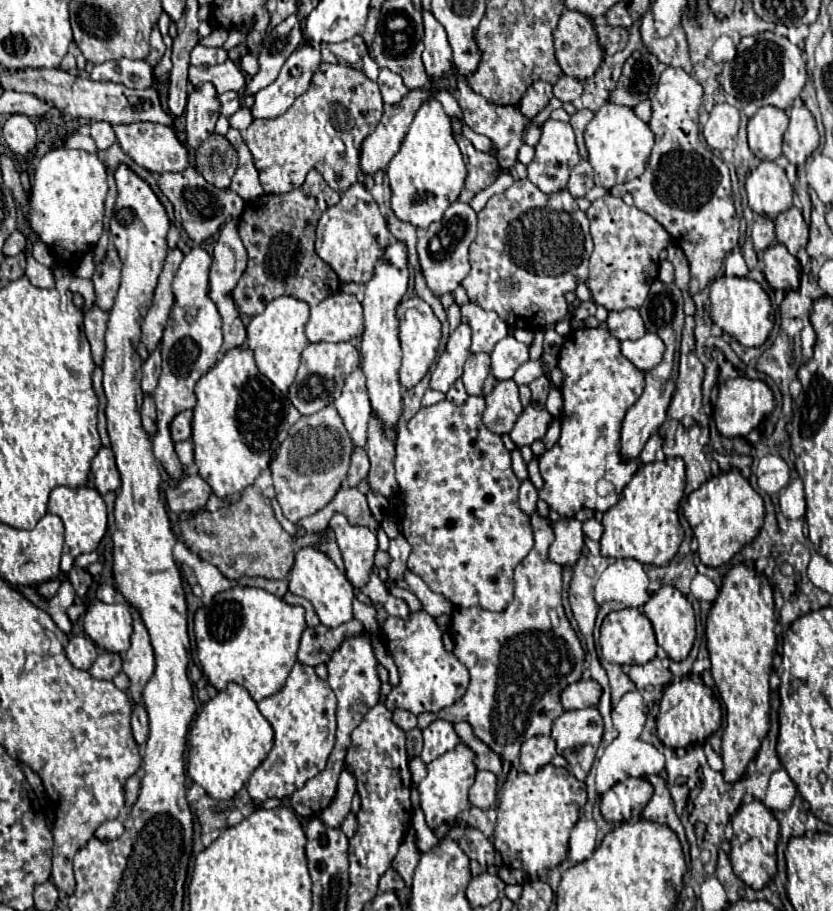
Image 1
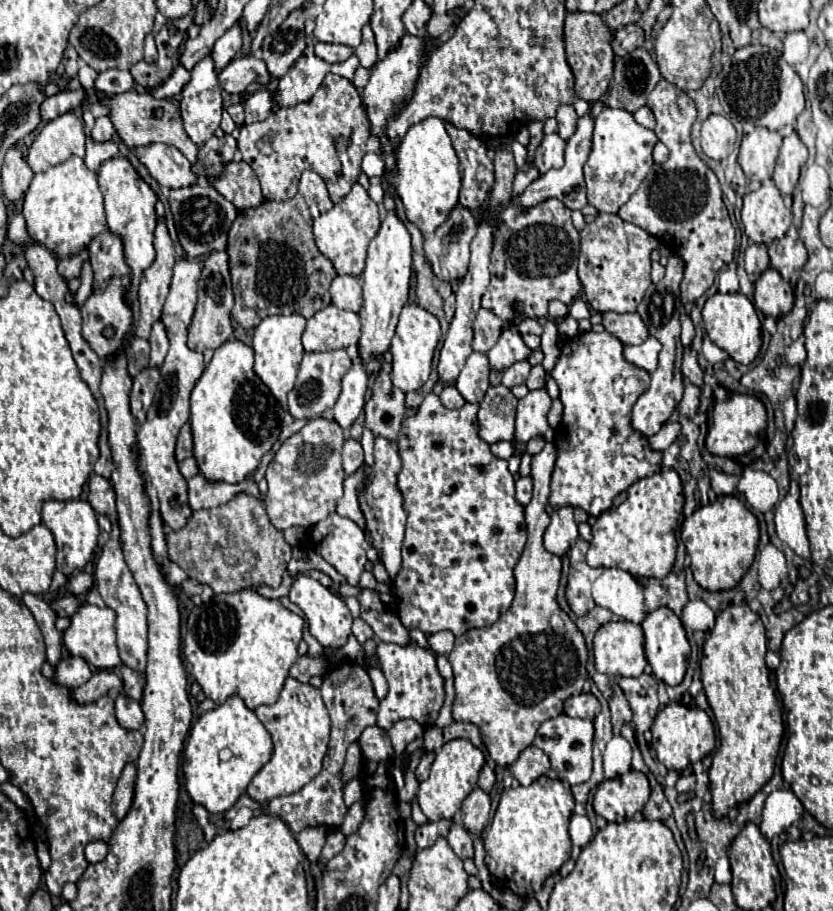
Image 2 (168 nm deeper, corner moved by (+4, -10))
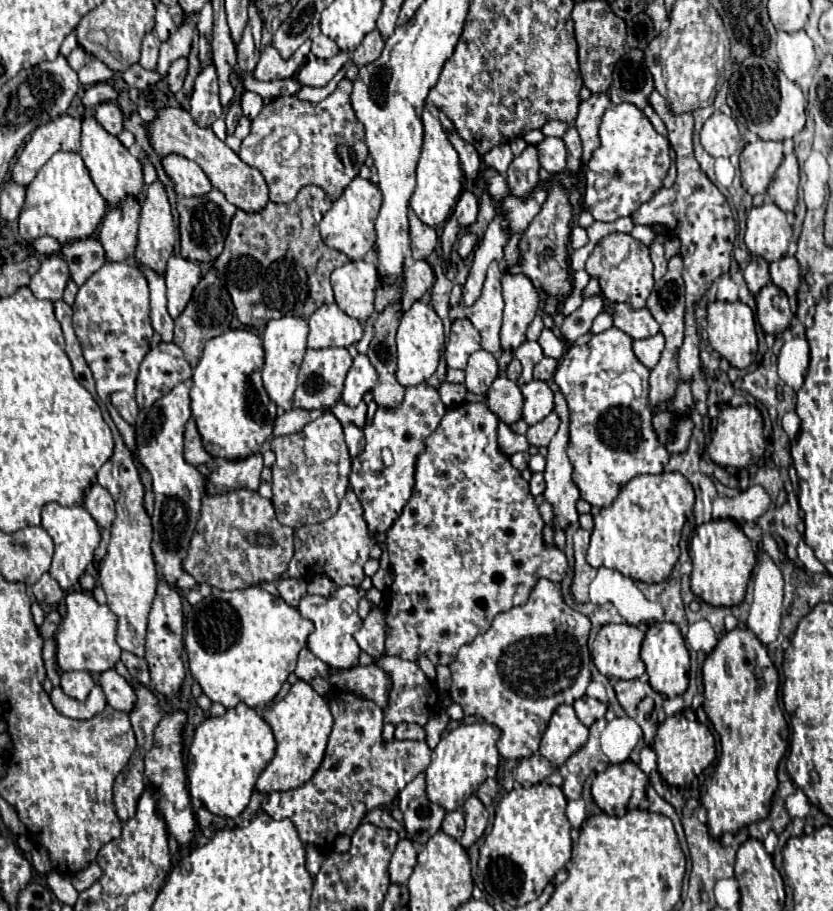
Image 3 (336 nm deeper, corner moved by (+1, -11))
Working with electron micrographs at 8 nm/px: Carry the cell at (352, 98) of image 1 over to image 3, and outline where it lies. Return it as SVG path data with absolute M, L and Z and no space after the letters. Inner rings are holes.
M342 78L336 90L318 104L302 102L294 96L274 98L252 120L252 130L242 140L238 156L248 166L262 172L272 202L292 202L306 184L324 188L328 198L334 202L358 176L360 166L368 156L368 146L364 142L364 126L356 122L350 96L352 82Z

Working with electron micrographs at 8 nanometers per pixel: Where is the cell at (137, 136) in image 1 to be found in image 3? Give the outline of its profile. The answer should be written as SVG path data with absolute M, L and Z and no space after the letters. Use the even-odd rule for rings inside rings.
M168 154L162 158L162 166L180 196L202 196L212 190L212 184L202 168L184 156Z

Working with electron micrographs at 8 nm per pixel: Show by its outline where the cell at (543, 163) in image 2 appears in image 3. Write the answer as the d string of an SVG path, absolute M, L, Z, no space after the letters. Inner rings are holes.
M544 138L538 144L538 152L540 152L540 166L544 170L548 170L550 174L564 170L564 166L566 166L566 146L564 146L562 138Z

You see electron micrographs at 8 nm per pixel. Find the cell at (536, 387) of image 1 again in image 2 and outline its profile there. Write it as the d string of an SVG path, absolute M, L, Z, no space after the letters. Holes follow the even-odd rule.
M535 365L535 367L531 367L531 373L529 373L525 385L529 389L541 389L541 387L545 387L545 379L547 379L547 371L543 369L543 365Z

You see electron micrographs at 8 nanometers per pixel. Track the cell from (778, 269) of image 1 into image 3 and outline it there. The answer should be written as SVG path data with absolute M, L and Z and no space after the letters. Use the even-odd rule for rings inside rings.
M772 282L764 286L756 294L756 316L766 334L784 332L792 320L792 310L784 290L780 290L778 286L772 286Z

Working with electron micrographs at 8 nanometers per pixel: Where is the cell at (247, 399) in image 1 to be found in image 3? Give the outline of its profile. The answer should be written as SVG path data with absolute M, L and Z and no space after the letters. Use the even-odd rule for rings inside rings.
M226 330L206 342L204 354L192 376L190 408L202 436L204 450L212 458L244 460L258 454L262 444L272 438L276 404L264 390L260 374L262 364L262 340L250 330Z

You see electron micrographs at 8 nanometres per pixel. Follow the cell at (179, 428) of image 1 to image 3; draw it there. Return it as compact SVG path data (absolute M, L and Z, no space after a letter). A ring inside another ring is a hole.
M190 420L186 424L186 430L184 430L184 460L192 466L212 462L212 456L202 448L202 438L196 430L194 420Z

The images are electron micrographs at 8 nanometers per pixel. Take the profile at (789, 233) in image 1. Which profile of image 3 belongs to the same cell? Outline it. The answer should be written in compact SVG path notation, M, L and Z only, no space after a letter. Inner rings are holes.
M786 254L784 258L772 262L770 276L772 276L772 282L778 288L782 288L788 296L796 294L796 290L800 286L800 264L796 262L796 256Z

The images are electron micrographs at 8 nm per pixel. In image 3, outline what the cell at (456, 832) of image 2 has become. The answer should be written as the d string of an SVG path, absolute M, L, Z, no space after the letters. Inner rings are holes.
M458 810L458 812L448 812L448 814L444 816L442 830L444 830L448 836L452 836L452 838L456 838L456 840L460 842L462 834L464 834L464 816L462 816L462 812L460 812L460 810Z

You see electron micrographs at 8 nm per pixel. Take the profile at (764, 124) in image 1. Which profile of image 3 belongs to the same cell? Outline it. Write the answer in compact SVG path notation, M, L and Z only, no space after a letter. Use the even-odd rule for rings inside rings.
M756 140L748 142L740 154L742 186L748 194L766 192L776 168L782 162L782 142Z

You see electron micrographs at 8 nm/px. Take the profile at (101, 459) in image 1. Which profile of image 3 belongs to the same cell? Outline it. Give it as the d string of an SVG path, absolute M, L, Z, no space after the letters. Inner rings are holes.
M92 484L86 498L84 498L84 508L92 514L92 518L98 522L102 528L110 528L114 520L114 498L104 490L100 484Z

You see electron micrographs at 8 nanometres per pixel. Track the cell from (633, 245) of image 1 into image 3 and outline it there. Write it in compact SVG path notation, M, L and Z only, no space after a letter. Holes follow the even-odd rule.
M622 232L608 234L596 244L594 252L586 260L586 272L598 280L600 294L608 302L612 304L628 302L632 310L640 310L646 306L646 298L650 296L652 286L654 286L648 248L642 242L634 240L630 234L622 234Z

